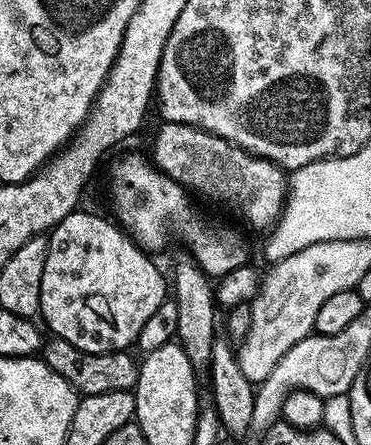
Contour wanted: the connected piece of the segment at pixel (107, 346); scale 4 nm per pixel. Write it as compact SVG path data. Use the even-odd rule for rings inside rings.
M86 208L74 210L69 216L65 216L65 220L61 220L61 224L57 224L47 238L48 255L45 257L45 268L41 277L41 294L39 314L41 318L47 321L46 329L50 331L54 337L65 340L69 344L73 344L73 348L81 348L81 352L93 352L100 354L101 352L113 352L114 350L127 350L134 347L139 340L141 328L145 328L145 324L149 320L149 316L153 316L153 312L157 312L157 308L161 308L163 302L169 298L169 282L161 271L155 267L155 262L148 251L140 248L134 237L126 229L120 228L110 217L102 218L99 214L90 214Z

